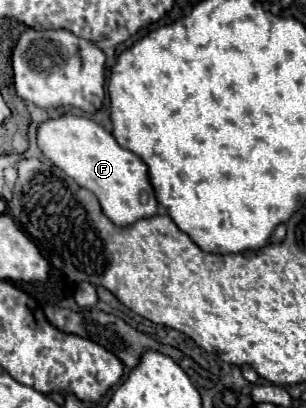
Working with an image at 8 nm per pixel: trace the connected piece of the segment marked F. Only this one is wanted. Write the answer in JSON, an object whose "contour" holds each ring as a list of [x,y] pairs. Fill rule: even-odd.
{"contour":[[[70,113],[60,115],[58,119],[46,119],[36,129],[36,141],[46,159],[72,177],[80,187],[92,191],[98,197],[104,215],[116,225],[130,225],[158,211],[144,161],[132,151],[120,147],[112,133],[92,119]],[[140,193],[148,195],[146,203],[140,201]]]}

